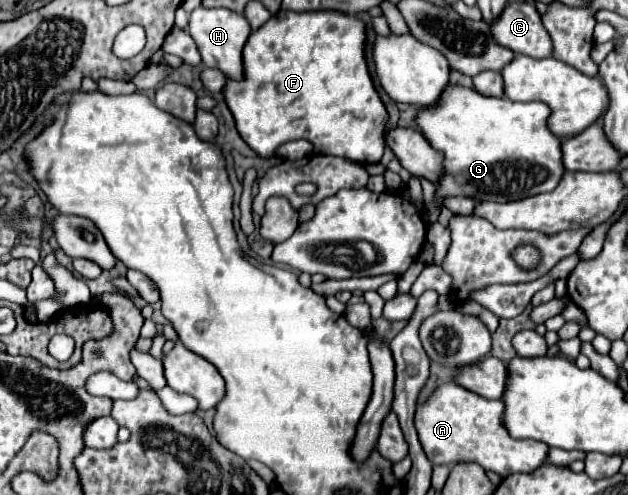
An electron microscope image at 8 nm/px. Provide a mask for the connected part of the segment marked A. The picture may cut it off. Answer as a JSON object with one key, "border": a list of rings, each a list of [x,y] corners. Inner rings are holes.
{"border":[[[442,383],[422,405],[416,407],[414,425],[432,465],[478,463],[484,471],[494,471],[500,477],[538,469],[546,461],[548,447],[530,439],[512,439],[508,431],[500,427],[500,415],[502,401],[484,399],[456,383]]]}

